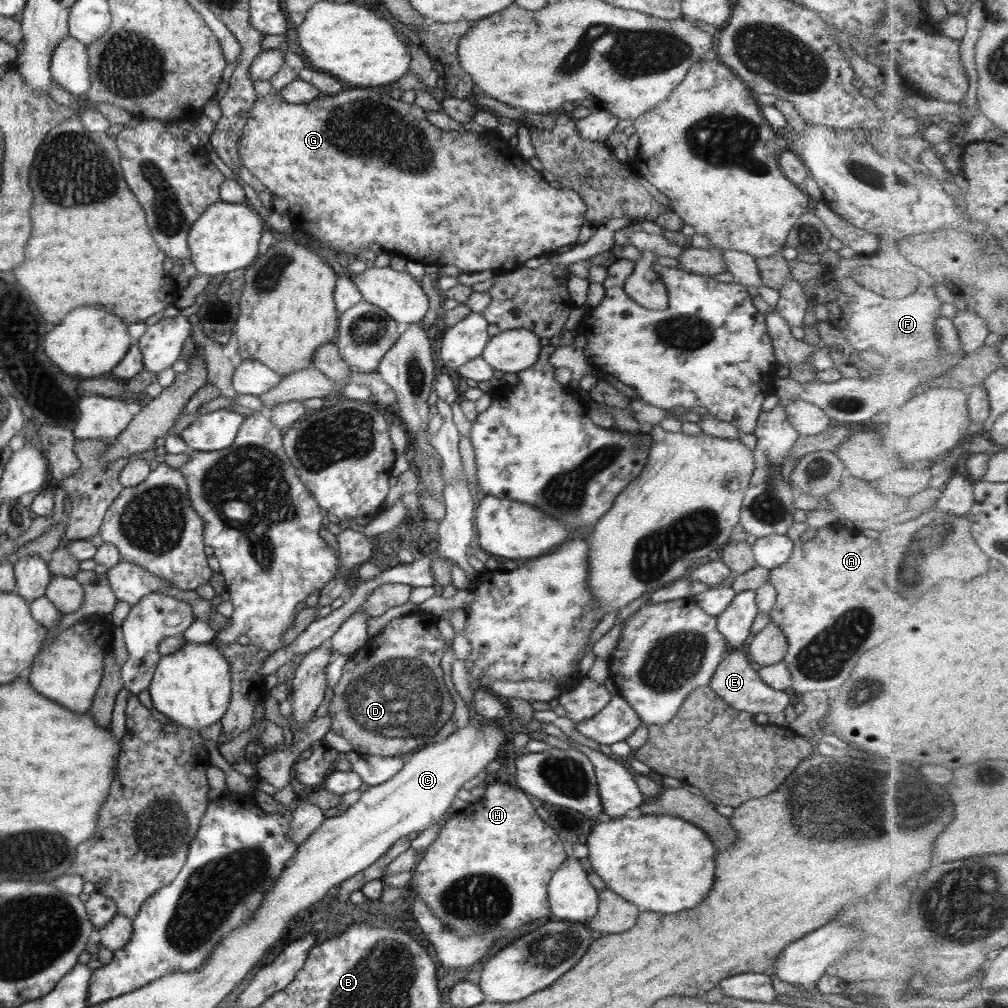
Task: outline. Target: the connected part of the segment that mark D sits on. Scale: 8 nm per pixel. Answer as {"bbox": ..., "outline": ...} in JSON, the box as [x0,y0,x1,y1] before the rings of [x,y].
{"bbox":[327,614,453,757],"outline":[[[405,614],[403,616],[391,619],[381,631],[368,639],[362,648],[357,649],[354,653],[349,655],[348,660],[342,667],[342,673],[337,685],[333,688],[333,697],[328,706],[327,714],[331,716],[329,731],[342,736],[351,744],[352,750],[359,754],[377,755],[383,757],[398,757],[401,754],[411,752],[413,748],[417,748],[419,744],[429,742],[430,738],[435,735],[438,730],[451,718],[453,714],[453,701],[442,682],[442,672],[439,667],[439,660],[444,653],[443,637],[439,631],[435,630],[435,626],[420,621],[418,614]]]}

